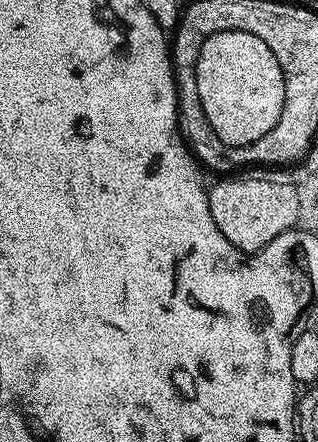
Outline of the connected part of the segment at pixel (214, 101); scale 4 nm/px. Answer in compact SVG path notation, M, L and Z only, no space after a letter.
M220 30L211 36L207 36L207 40L201 45L201 51L197 53L197 80L199 101L203 106L203 112L206 113L206 120L208 124L211 124L211 128L214 130L215 135L218 136L219 140L221 140L225 146L246 146L255 140L259 140L263 136L267 136L267 132L271 132L271 128L275 128L275 124L283 112L285 77L279 68L279 60L275 60L271 48L267 48L267 44L263 44L263 40L259 40L259 36L251 36L249 30Z

